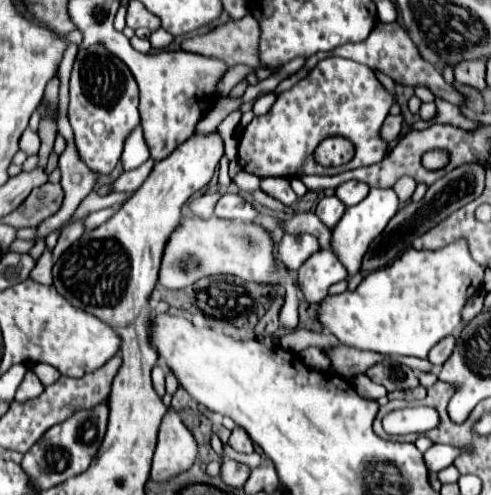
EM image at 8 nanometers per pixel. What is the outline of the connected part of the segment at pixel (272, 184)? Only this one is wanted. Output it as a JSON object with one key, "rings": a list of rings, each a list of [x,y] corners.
{"rings":[[[262,178],[260,180],[260,188],[266,194],[274,196],[276,200],[280,200],[282,204],[286,204],[286,206],[292,206],[298,200],[294,190],[290,188],[290,180],[286,180],[286,178]]]}

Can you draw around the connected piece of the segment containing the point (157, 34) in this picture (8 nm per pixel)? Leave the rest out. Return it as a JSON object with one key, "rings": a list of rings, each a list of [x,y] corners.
{"rings":[[[158,28],[158,30],[154,30],[154,32],[150,34],[150,44],[152,44],[152,48],[156,48],[156,50],[166,48],[168,44],[172,44],[172,40],[174,40],[174,36],[172,36],[170,32],[166,32],[164,28]]]}

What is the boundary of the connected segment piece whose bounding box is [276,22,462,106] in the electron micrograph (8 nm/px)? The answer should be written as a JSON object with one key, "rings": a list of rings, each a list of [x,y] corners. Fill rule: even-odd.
{"rings":[[[378,22],[378,24],[374,26],[374,30],[370,32],[370,36],[368,36],[364,42],[358,42],[358,44],[344,44],[344,46],[332,50],[332,52],[318,52],[314,58],[306,60],[304,68],[300,68],[296,74],[292,74],[292,76],[288,76],[286,80],[282,80],[282,82],[278,84],[278,88],[276,88],[276,94],[284,92],[284,90],[290,90],[290,88],[292,88],[298,80],[302,80],[320,60],[324,60],[324,58],[328,58],[328,56],[340,56],[340,58],[348,58],[348,60],[366,64],[366,66],[370,66],[372,70],[378,70],[378,72],[384,72],[386,76],[390,76],[396,84],[402,84],[402,86],[424,86],[424,88],[428,88],[436,98],[442,98],[442,100],[452,102],[452,104],[456,104],[456,106],[462,104],[462,96],[460,96],[450,84],[444,82],[442,74],[440,74],[434,66],[430,68],[430,64],[420,58],[420,54],[418,54],[418,50],[416,50],[414,42],[410,40],[410,36],[406,34],[406,30],[404,30],[398,22],[392,22],[392,24],[382,24],[382,22]]]}

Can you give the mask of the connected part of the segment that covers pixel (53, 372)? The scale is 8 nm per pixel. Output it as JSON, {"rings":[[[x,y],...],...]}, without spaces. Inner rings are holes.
{"rings":[[[44,362],[36,364],[32,368],[32,371],[40,378],[40,382],[42,382],[44,386],[50,386],[50,384],[56,382],[58,376],[60,376],[60,372],[56,368]]]}

